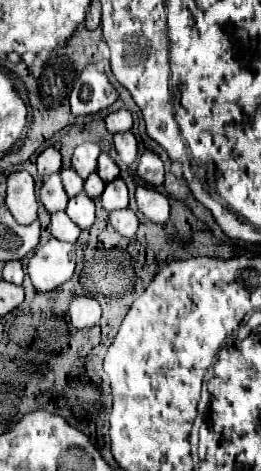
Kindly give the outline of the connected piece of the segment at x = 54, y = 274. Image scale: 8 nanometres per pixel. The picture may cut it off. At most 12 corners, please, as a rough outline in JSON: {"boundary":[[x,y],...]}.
{"boundary":[[50,239],[28,261],[36,291],[52,291],[76,269],[76,245]]}

